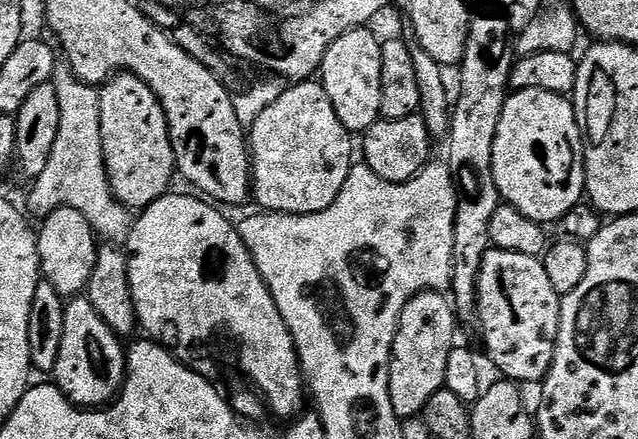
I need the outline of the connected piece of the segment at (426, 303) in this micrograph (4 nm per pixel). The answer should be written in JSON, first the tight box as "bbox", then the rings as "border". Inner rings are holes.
{"bbox":[390,290,456,418],"border":[[[421,290],[408,300],[408,304],[404,304],[390,353],[390,395],[398,418],[419,417],[422,409],[438,393],[443,393],[448,372],[448,352],[452,352],[456,344],[454,322],[456,311],[451,299],[437,290]]]}

